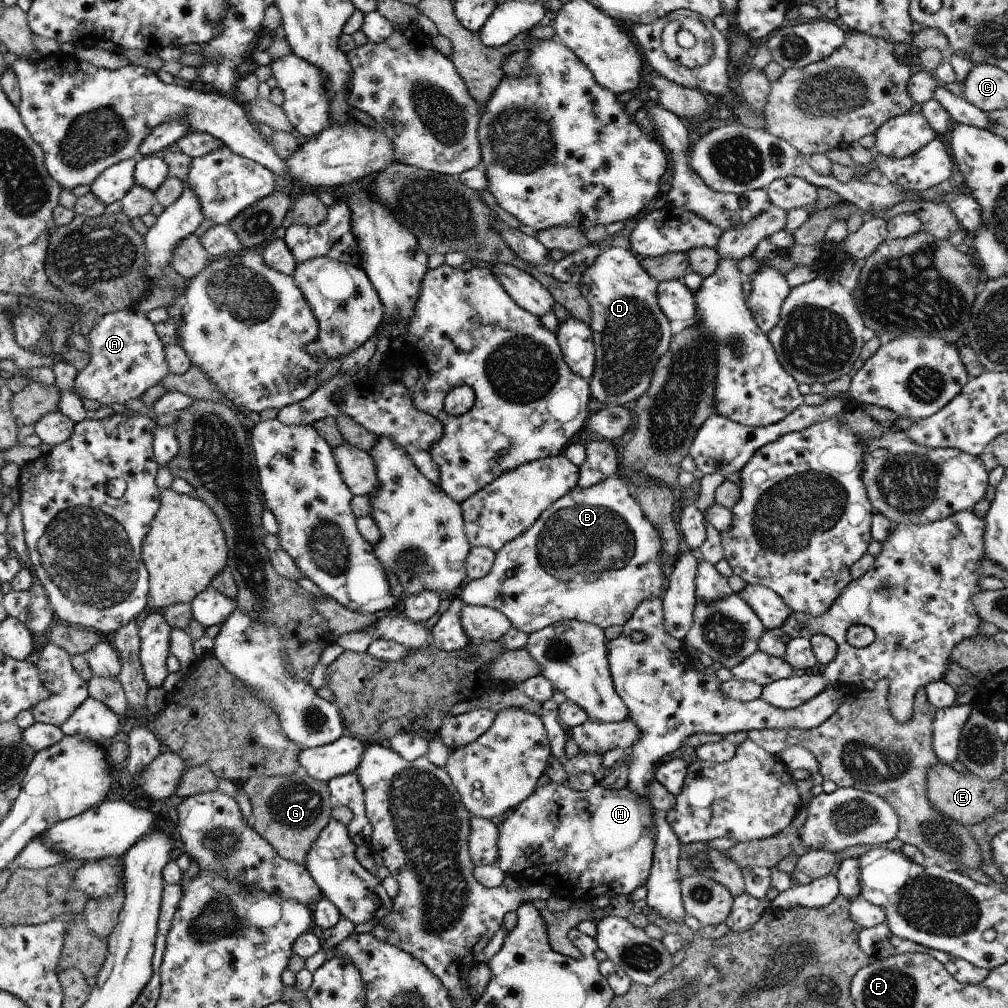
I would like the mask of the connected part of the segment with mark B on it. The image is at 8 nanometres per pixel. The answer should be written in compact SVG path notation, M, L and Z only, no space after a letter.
M620 474L610 476L586 490L574 487L570 494L559 498L550 508L547 508L540 514L540 518L524 532L519 538L515 538L512 542L505 544L498 552L495 552L495 559L493 568L490 572L481 579L471 579L465 587L460 590L459 597L466 606L483 606L490 607L502 612L509 618L512 627L517 628L530 634L550 626L560 620L578 619L579 621L586 621L588 623L596 624L600 628L607 629L614 625L623 626L627 620L632 618L632 614L638 604L646 598L654 598L654 596L662 597L665 589L666 576L670 567L662 562L662 546L660 546L660 534L654 528L654 524L646 520L646 515L641 511L640 505L635 497L632 495L632 490Z

